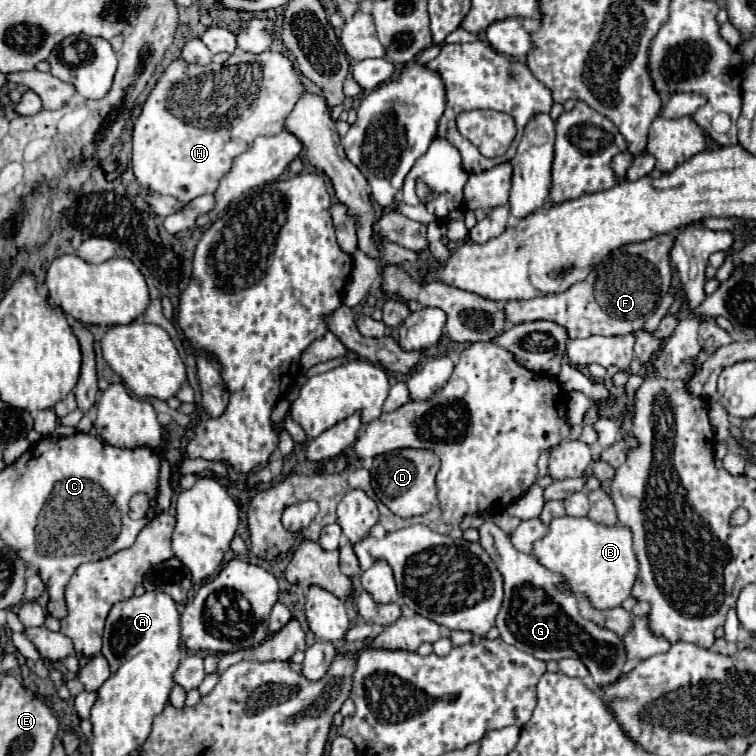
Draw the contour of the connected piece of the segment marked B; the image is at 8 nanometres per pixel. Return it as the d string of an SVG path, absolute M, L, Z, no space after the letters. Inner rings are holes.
M561 516L551 520L549 532L533 544L531 556L535 556L535 560L547 570L565 576L565 582L559 584L563 592L589 598L597 610L621 606L621 602L629 598L631 586L637 578L631 530L625 526L601 526L589 518Z

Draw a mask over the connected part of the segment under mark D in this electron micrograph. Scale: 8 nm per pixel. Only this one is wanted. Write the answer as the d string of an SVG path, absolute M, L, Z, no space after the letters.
M395 450L377 456L371 466L375 496L397 516L411 518L427 514L437 504L435 474L439 470L439 458L429 450Z

